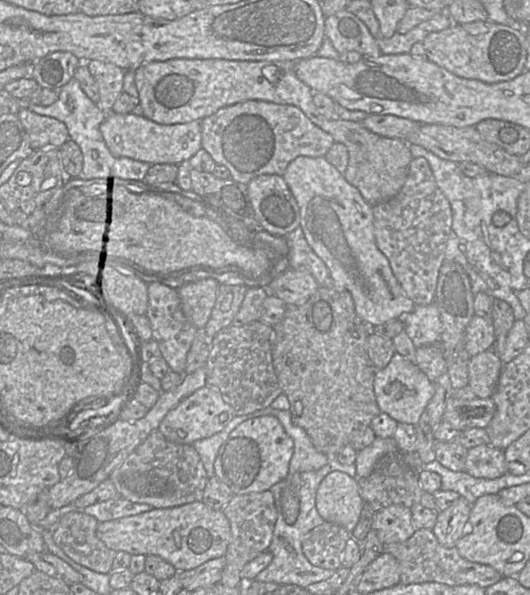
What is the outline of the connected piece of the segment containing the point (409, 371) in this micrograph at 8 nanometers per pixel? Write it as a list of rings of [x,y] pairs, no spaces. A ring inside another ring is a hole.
[[[397,352],[384,369],[376,371],[374,393],[377,405],[382,413],[389,415],[398,423],[417,424],[434,392],[434,383],[427,378],[416,364]]]

